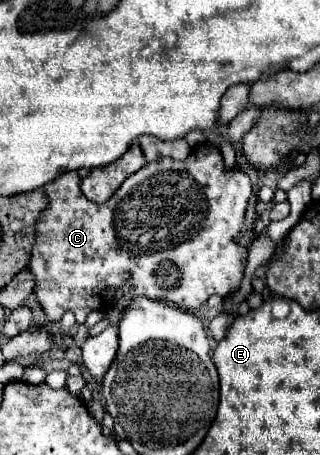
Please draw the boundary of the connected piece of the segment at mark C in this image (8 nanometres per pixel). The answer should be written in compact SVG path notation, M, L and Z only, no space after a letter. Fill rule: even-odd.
M203 144L199 148L193 148L193 152L189 154L187 160L183 162L175 162L175 160L159 160L159 162L151 162L151 164L145 164L139 172L135 172L133 176L129 176L121 188L105 202L105 204L97 204L97 202L91 202L83 192L81 192L81 178L77 172L67 172L63 176L59 176L59 180L53 180L51 184L45 184L45 198L47 198L47 208L43 210L43 214L39 216L37 224L35 224L35 242L33 242L33 252L31 252L31 262L29 262L29 270L33 272L35 276L35 296L47 316L49 322L59 322L61 316L65 312L73 312L75 318L77 318L77 324L83 324L87 314L91 310L109 310L113 304L115 304L115 298L117 298L117 290L119 286L123 284L123 276L125 272L131 272L131 278L133 278L133 294L131 298L149 298L149 300L161 300L161 302L167 302L167 304L175 304L183 310L199 310L205 300L211 296L211 294L219 294L219 296L227 296L231 290L239 288L241 280L243 280L243 260L247 258L247 248L239 246L233 238L239 236L239 232L243 230L243 222L245 222L245 208L247 208L247 200L251 196L251 182L249 182L249 176L241 170L235 168L235 172L225 172L225 166L223 166L223 156L219 154L219 150L211 144ZM165 262L173 262L179 270L181 270L181 280L179 280L179 286L165 286L161 282L155 280L155 268L159 264L165 264Z

